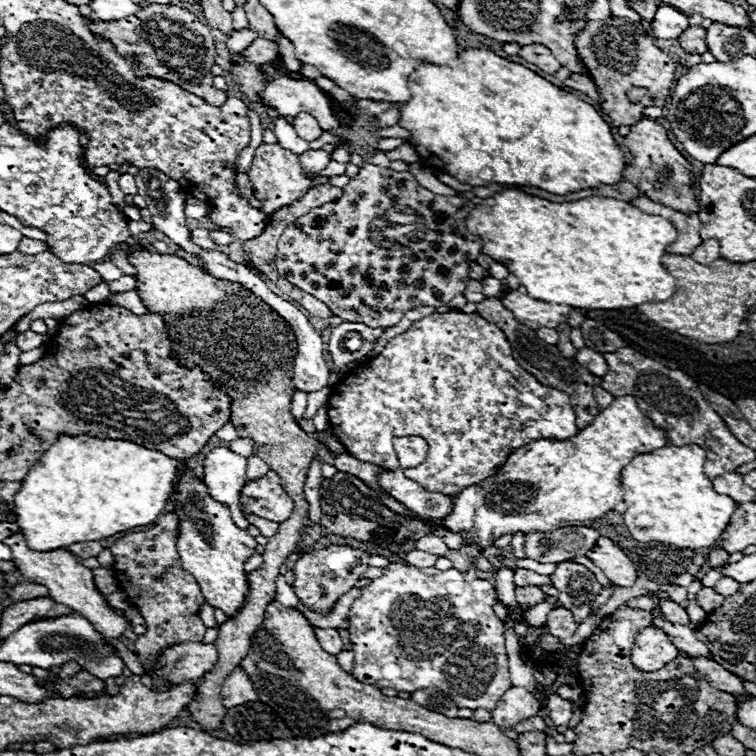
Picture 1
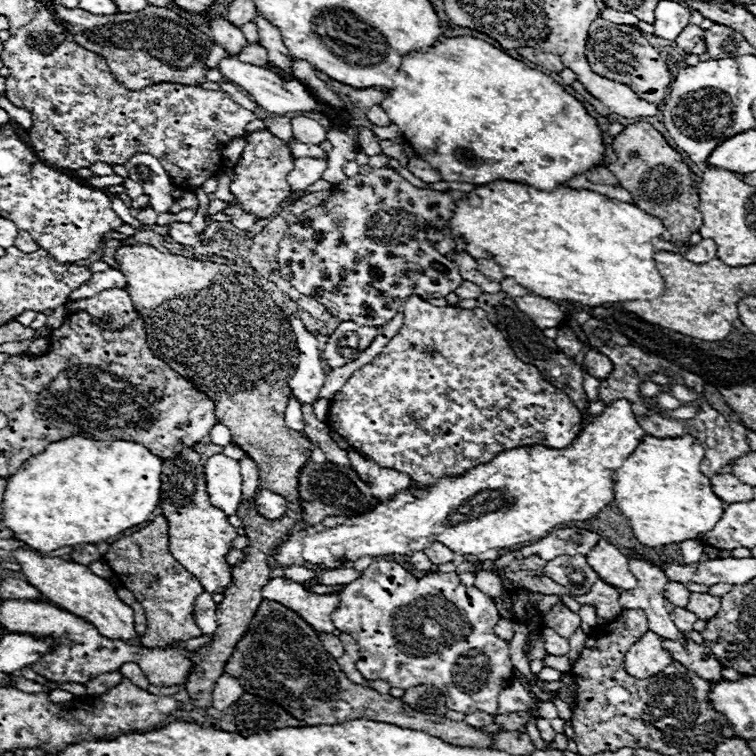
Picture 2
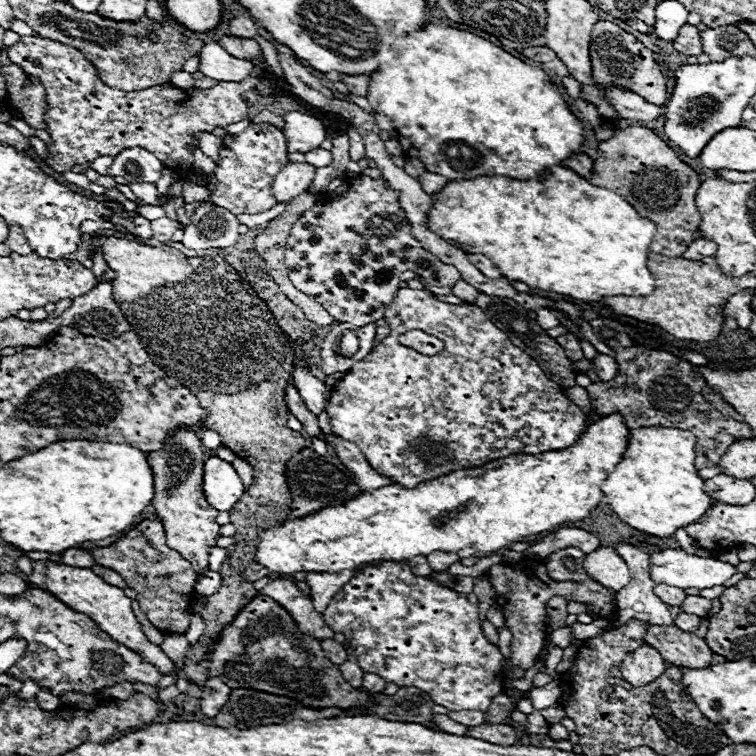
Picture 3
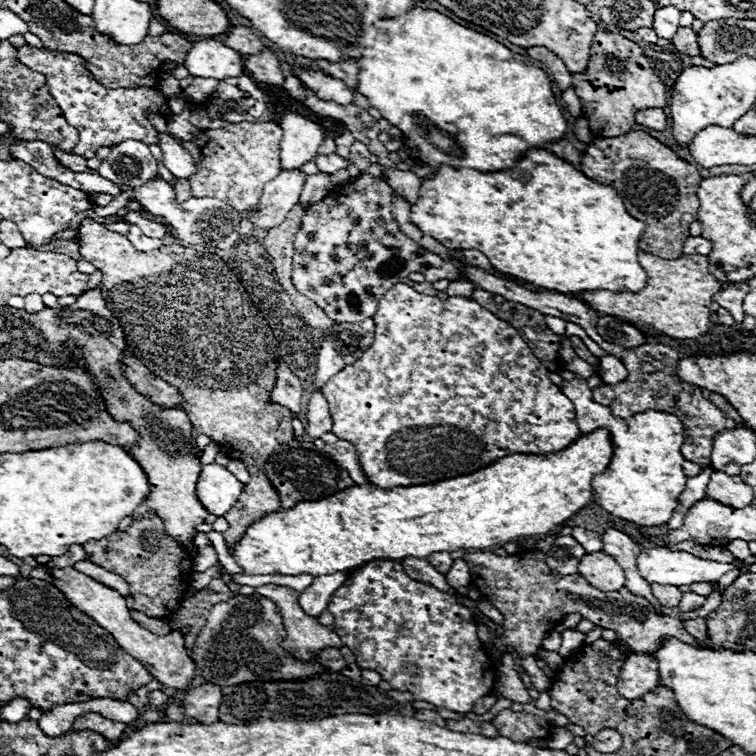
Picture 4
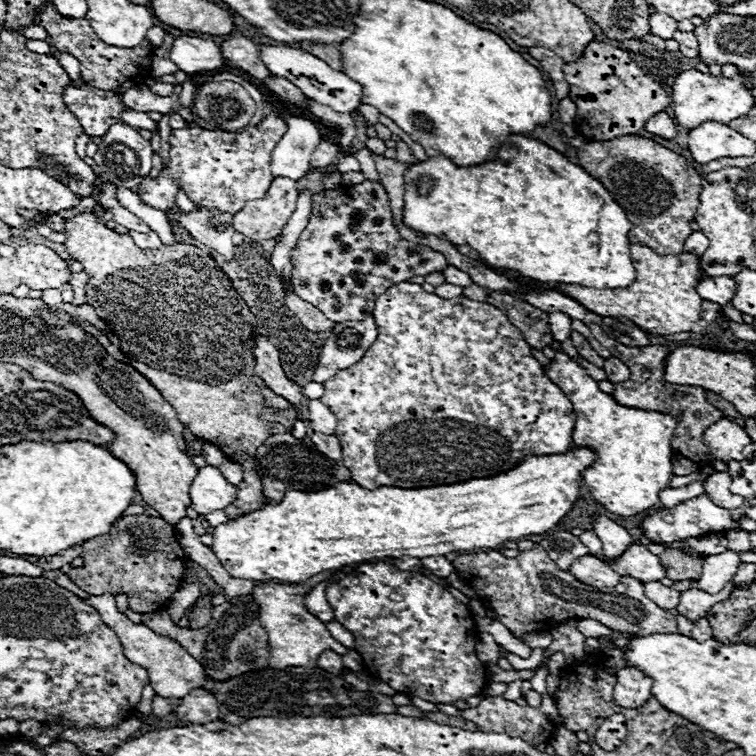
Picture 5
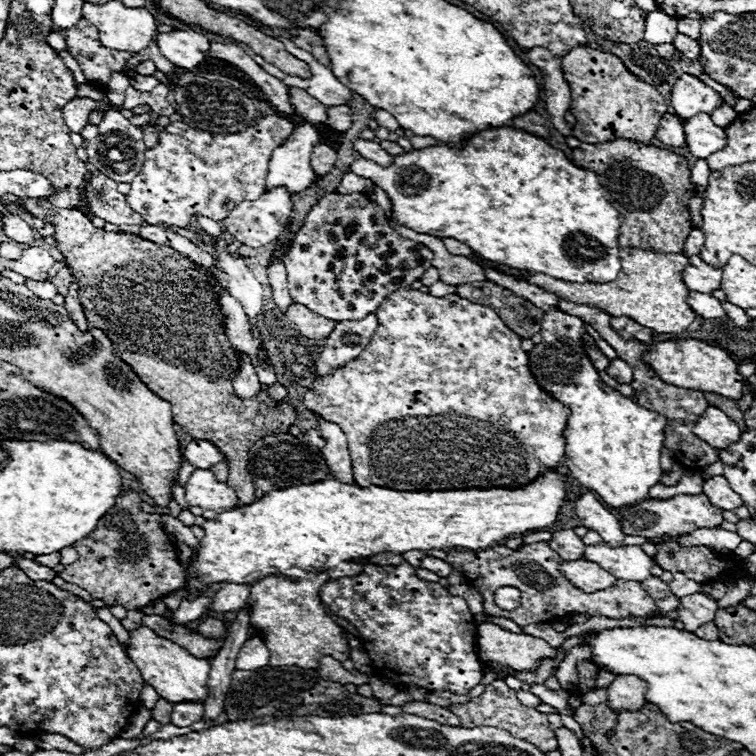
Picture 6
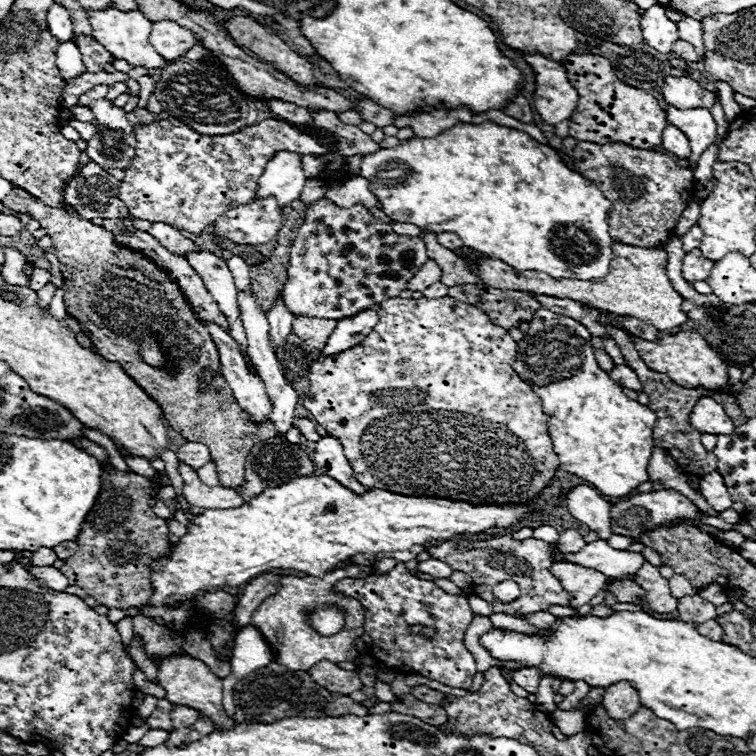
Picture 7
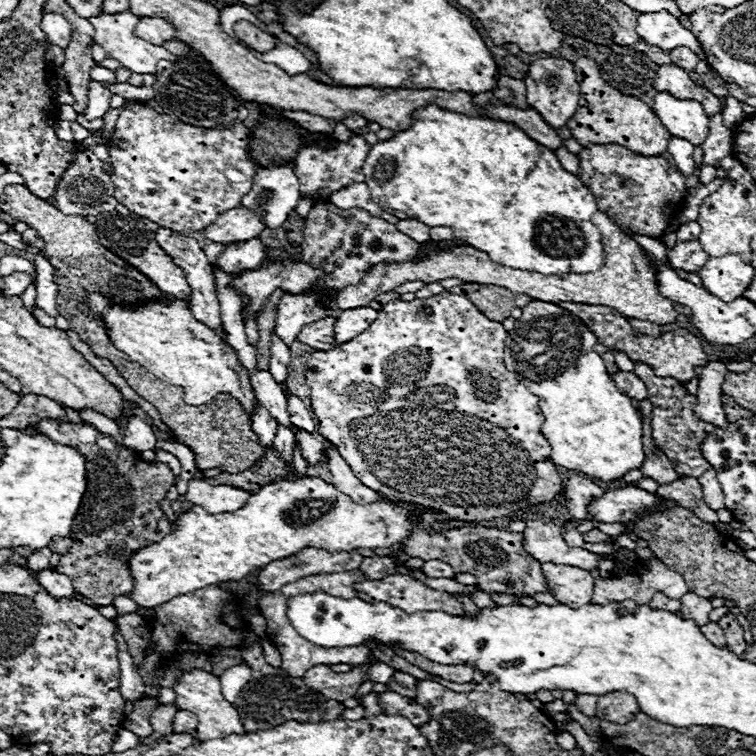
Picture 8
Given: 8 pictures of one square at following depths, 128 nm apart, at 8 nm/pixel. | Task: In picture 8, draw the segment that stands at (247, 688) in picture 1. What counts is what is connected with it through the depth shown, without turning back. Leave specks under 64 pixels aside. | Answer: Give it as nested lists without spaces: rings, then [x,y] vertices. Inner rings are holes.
[[[178,710],[174,714],[172,726],[174,726],[174,732],[178,732],[178,734],[186,734],[186,732],[192,732],[194,734],[196,732],[196,726],[198,726],[198,720],[196,720],[196,716],[192,712]]]

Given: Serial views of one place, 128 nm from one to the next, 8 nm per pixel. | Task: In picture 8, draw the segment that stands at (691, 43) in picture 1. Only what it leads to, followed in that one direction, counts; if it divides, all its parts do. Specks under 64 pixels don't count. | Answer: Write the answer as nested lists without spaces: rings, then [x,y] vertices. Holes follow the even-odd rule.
[[[680,46],[680,48],[670,50],[670,52],[668,52],[668,56],[670,56],[670,60],[672,60],[676,66],[686,68],[688,72],[692,72],[692,70],[696,68],[696,64],[698,64],[696,54],[694,54],[690,48],[686,48],[686,46]]]

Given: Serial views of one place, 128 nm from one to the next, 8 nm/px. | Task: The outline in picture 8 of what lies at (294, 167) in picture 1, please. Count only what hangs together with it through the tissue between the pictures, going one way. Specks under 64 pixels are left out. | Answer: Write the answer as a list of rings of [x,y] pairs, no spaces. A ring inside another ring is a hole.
[[[126,100],[116,120],[112,144],[108,146],[114,196],[126,208],[138,216],[150,218],[162,228],[174,228],[174,232],[202,232],[218,214],[238,208],[240,198],[252,190],[252,178],[258,166],[248,158],[248,136],[250,130],[242,122],[234,122],[228,128],[198,128],[174,120],[168,114],[158,114],[148,104]]]

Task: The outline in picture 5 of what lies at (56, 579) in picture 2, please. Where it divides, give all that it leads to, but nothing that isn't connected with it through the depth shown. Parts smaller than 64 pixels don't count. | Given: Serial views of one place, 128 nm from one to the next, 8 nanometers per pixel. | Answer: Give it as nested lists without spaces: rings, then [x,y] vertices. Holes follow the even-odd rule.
[[[102,594],[102,596],[90,596],[86,600],[86,604],[90,604],[98,616],[102,618],[104,624],[108,624],[110,628],[114,628],[114,632],[120,636],[122,648],[124,648],[124,656],[134,662],[134,664],[142,664],[142,668],[146,668],[148,676],[150,676],[150,684],[154,688],[154,692],[162,698],[170,698],[170,700],[180,700],[184,696],[188,696],[192,690],[202,688],[204,682],[208,680],[204,666],[190,656],[178,642],[160,636],[156,632],[152,632],[150,628],[142,626],[142,624],[134,624],[130,622],[124,614],[120,614],[116,610],[116,602],[112,594]]]

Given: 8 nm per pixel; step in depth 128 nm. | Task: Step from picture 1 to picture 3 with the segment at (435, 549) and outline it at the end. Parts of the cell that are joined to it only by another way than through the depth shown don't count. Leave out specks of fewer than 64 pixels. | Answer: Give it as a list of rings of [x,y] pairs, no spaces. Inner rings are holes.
[[[432,552],[426,558],[428,558],[432,570],[436,570],[436,572],[444,572],[444,570],[450,568],[450,564],[454,564],[454,562],[460,560],[454,552]]]

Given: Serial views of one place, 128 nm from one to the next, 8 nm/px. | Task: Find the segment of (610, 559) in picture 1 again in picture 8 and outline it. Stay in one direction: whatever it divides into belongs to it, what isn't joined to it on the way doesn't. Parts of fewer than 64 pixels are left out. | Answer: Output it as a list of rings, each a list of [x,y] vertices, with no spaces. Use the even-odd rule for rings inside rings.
[[[546,562],[542,564],[542,572],[546,576],[552,596],[558,602],[570,608],[580,608],[584,604],[590,604],[594,592],[594,578],[588,570]]]

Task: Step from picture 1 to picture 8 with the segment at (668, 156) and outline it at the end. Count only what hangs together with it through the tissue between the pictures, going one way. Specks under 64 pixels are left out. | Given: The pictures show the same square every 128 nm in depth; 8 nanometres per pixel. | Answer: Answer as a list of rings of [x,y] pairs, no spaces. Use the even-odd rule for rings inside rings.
[[[588,144],[578,152],[580,180],[594,192],[598,210],[608,214],[618,226],[630,228],[634,234],[660,238],[668,224],[682,208],[686,194],[686,178],[666,158],[648,158],[634,154],[620,144]]]

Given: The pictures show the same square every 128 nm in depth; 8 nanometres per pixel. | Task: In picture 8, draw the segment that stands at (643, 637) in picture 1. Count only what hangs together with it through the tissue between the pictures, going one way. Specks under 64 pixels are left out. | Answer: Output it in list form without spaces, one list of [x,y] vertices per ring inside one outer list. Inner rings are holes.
[[[610,692],[598,698],[596,718],[616,724],[626,724],[634,720],[634,716],[640,712],[636,700],[628,692]]]

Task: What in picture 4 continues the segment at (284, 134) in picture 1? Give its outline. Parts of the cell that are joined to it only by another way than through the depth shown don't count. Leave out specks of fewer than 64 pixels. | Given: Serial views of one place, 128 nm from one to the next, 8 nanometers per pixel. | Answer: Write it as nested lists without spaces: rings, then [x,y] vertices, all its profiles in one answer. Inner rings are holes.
[[[338,154],[316,156],[314,162],[316,162],[316,166],[318,166],[320,172],[328,172],[328,174],[332,174],[332,172],[336,172],[336,170],[342,170],[342,168],[348,168],[348,164],[350,164],[348,160],[344,160],[344,158],[338,156]]]

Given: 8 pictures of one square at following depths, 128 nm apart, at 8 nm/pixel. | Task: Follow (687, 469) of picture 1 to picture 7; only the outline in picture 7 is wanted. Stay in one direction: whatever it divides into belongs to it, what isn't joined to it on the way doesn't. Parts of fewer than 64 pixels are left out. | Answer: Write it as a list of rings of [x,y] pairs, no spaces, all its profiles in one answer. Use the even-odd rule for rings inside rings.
[[[538,308],[528,324],[528,330],[524,332],[524,338],[516,344],[518,356],[514,360],[514,370],[540,396],[542,410],[546,412],[546,416],[550,416],[548,432],[554,444],[554,452],[558,454],[560,468],[588,480],[604,496],[624,498],[632,494],[632,490],[640,482],[648,480],[646,466],[654,448],[652,428],[656,424],[656,414],[648,406],[630,400],[622,392],[622,388],[614,380],[610,380],[608,372],[604,372],[594,358],[590,338],[590,330],[584,328],[580,322],[556,314],[548,308]]]

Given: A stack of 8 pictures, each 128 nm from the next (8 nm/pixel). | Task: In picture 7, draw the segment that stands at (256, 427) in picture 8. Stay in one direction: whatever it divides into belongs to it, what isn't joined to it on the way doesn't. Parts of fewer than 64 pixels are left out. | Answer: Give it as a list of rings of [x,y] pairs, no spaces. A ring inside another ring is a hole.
[[[156,222],[152,224],[152,228],[148,230],[162,246],[166,246],[166,250],[174,252],[176,256],[182,256],[186,258],[190,252],[198,252],[200,246],[188,238],[184,238],[176,228],[170,228],[168,224],[162,224],[162,222]],[[202,320],[202,324],[210,332],[210,338],[214,340],[214,344],[218,348],[222,376],[230,384],[238,404],[242,408],[246,408],[246,412],[250,412],[250,418],[254,424],[268,422],[272,404],[268,400],[268,394],[264,390],[262,380],[250,374],[250,370],[244,362],[244,356],[240,354],[236,342],[222,326],[208,322],[208,320]]]

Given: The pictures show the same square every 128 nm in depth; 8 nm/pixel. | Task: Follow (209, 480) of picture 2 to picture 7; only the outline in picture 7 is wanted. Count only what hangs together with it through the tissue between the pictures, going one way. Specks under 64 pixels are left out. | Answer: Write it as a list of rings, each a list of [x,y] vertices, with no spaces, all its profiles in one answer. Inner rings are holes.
[[[184,462],[178,464],[178,472],[180,472],[182,480],[184,480],[182,496],[186,498],[186,502],[190,506],[220,510],[220,508],[238,508],[238,506],[244,504],[244,496],[240,492],[232,490],[232,488],[202,484],[198,480],[198,476],[196,476],[196,470],[192,470]]]

